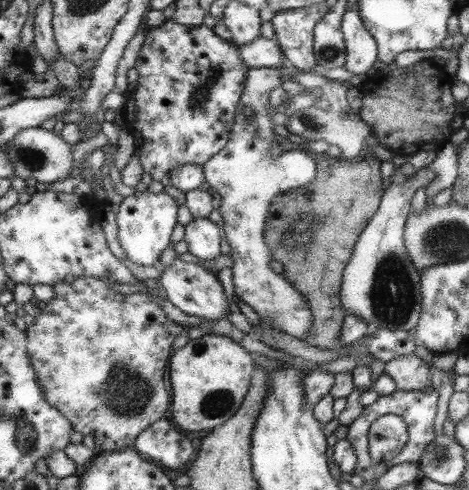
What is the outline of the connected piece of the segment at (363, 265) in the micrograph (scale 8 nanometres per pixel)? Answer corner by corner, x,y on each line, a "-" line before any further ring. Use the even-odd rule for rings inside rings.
397,163
394,173
389,176
390,184
383,191
383,199
379,205
379,211
374,218
367,224
365,231
361,234
357,242
352,260
345,269
344,280
342,283
341,297
344,312
347,316
356,315
364,319
373,329
393,329
405,330
410,332
419,322
422,310
422,274
417,272
415,264
411,262
409,252
405,245
405,226
408,217
411,215
411,201
413,193
419,187
427,188
436,178
436,173
428,167
423,167
414,176
403,175
400,163

